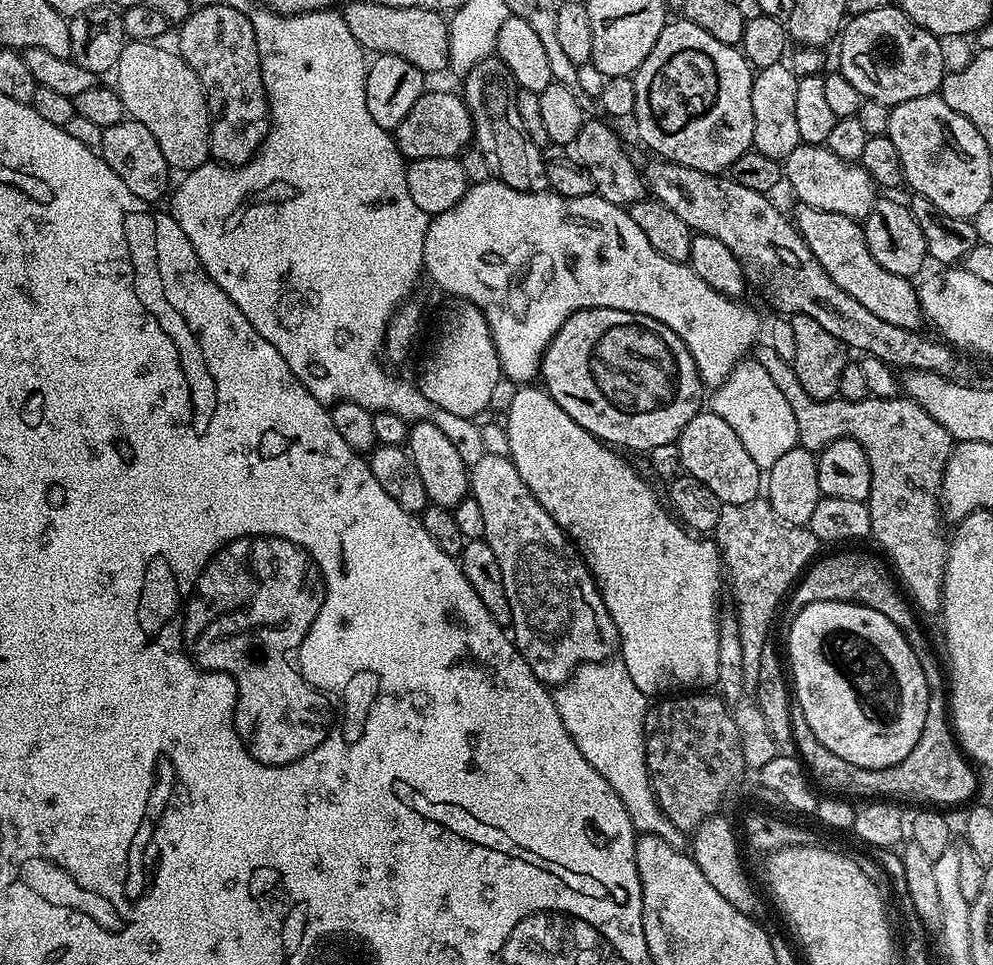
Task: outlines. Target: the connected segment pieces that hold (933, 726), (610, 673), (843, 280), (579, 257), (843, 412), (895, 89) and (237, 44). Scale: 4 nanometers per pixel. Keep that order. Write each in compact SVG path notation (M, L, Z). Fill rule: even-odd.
M844 550L833 551L836 552L833 556L821 555L808 565L798 583L791 589L790 601L792 600L793 609L799 610L816 602L846 602L861 604L870 610L878 610L878 614L886 614L886 618L890 618L890 622L898 626L906 642L910 642L910 650L914 650L922 666L922 674L926 674L928 683L926 726L914 750L910 750L910 754L902 758L902 762L898 762L892 768L870 770L854 766L854 762L846 762L846 758L838 758L838 754L826 750L826 746L822 746L822 742L814 738L814 730L806 726L806 714L802 714L800 707L796 706L792 709L792 744L795 755L802 761L817 785L820 783L822 787L829 788L832 791L829 793L840 798L864 796L860 798L883 798L890 802L898 798L896 796L902 795L910 800L917 800L917 805L920 806L960 804L968 799L971 801L973 799L971 796L976 792L976 776L972 773L973 765L969 757L962 751L954 735L950 704L946 699L946 672L945 669L944 672L940 669L940 664L932 653L932 644L924 637L924 632L916 621L917 613L909 597L902 591L889 565L879 555L876 557L868 552L840 551Z
M609 658L580 665L566 683L555 689L554 699L566 734L570 734L574 746L582 750L582 758L586 758L586 762L610 782L614 794L622 798L622 806L626 806L626 814L630 814L630 822L637 833L657 836L662 842L683 849L685 833L679 832L674 822L662 814L648 781L644 719L650 700L634 686L634 678L630 678L630 670L626 670L623 659Z
M797 207L794 215L794 227L801 238L810 246L814 258L822 262L826 274L834 278L834 282L846 294L858 298L870 314L878 314L882 322L891 322L893 326L902 326L913 330L922 324L920 310L920 294L917 285L907 276L890 274L890 270L882 270L878 262L874 262L874 254L866 246L864 229L857 221L842 214L834 214L817 208Z
M489 178L482 181L481 184L472 184L466 190L466 194L454 206L450 206L450 210L446 210L442 214L431 217L426 224L426 238L424 239L424 266L423 271L429 276L438 287L444 292L449 292L457 301L468 301L484 312L486 322L489 324L490 334L493 338L493 344L497 350L498 362L500 370L505 381L513 380L513 385L524 386L529 382L537 379L540 363L544 361L544 352L554 334L558 334L558 330L575 312L581 312L587 308L613 308L614 310L626 310L634 314L646 314L650 318L654 318L658 322L662 322L670 330L674 330L674 334L678 334L682 338L682 342L690 350L690 354L694 358L696 368L700 372L700 381L702 381L709 389L714 390L724 379L736 369L736 365L745 359L757 347L758 341L762 336L762 320L760 324L760 316L751 308L750 305L740 305L735 299L729 298L716 292L706 282L702 282L702 278L698 278L698 274L694 274L694 270L687 263L679 260L671 260L662 254L658 254L658 250L654 250L654 246L650 246L646 234L642 234L642 230L638 230L638 226L634 222L634 218L630 218L630 214L619 204L611 204L606 202L602 197L595 194L590 196L579 196L578 198L566 198L559 196L554 191L545 190L543 192L523 192L522 190L514 190L510 186L506 186L500 180Z
M757 347L754 358L762 370L770 374L774 386L782 390L790 405L794 422L798 422L799 447L819 454L830 442L850 438L866 450L872 475L866 501L870 510L871 539L884 547L883 555L890 561L911 603L921 613L939 613L944 598L944 567L949 545L940 525L940 483L954 447L952 435L942 430L922 406L903 394L885 397L869 394L864 400L815 400L802 390L802 382L798 382L798 374L790 361L781 358L773 348Z
M895 6L882 10L870 10L870 14L851 17L845 23L838 36L840 44L840 64L838 70L858 90L864 100L877 100L889 106L910 102L910 98L922 98L939 93L944 82L946 67L944 68L944 48L941 41L934 34L922 30L912 19Z
M219 2L212 4L204 4L193 7L188 13L188 17L179 25L180 28L180 48L178 54L190 66L190 70L194 70L194 74L198 74L198 82L204 88L204 97L208 100L208 114L210 117L210 156L215 163L226 164L229 166L239 166L251 160L256 155L256 149L264 140L264 136L270 127L270 117L268 115L268 96L264 92L264 83L262 82L262 70L260 69L260 51L258 50L258 42L254 34L254 26L252 20L248 17L247 12L240 12L234 6L222 6Z

